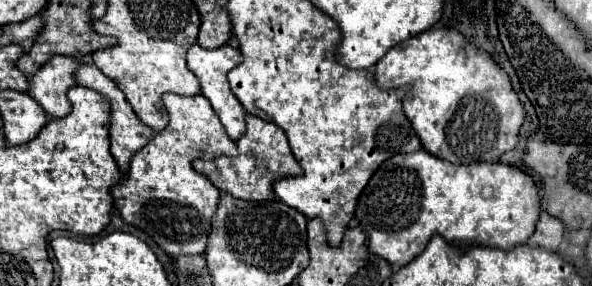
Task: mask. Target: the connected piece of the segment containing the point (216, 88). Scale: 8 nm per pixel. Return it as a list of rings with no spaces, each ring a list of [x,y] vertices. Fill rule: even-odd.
[[[192,44],[192,46],[188,48],[188,54],[186,54],[186,64],[188,64],[190,72],[192,72],[192,74],[198,78],[198,82],[200,82],[200,94],[204,94],[204,96],[208,98],[208,102],[212,104],[216,116],[220,118],[220,122],[222,122],[226,134],[228,134],[232,140],[238,140],[238,136],[242,136],[242,134],[244,134],[244,128],[246,128],[246,126],[244,126],[244,116],[246,116],[246,112],[244,112],[244,108],[238,104],[238,100],[236,100],[236,96],[232,94],[230,84],[228,84],[228,80],[226,80],[226,72],[232,68],[232,64],[238,64],[240,58],[242,58],[240,52],[238,52],[236,48],[232,48],[232,46],[228,46],[228,44],[224,44],[224,46],[216,48],[216,50],[204,50],[204,48],[200,48],[198,44]]]

